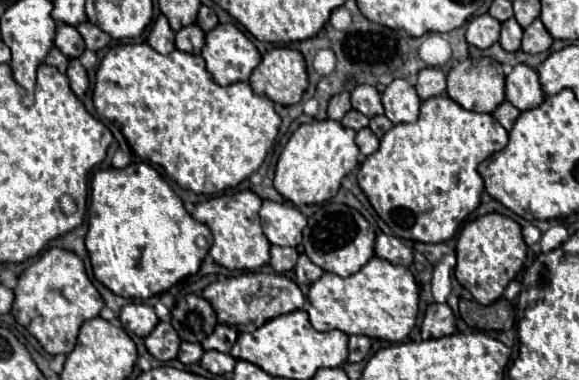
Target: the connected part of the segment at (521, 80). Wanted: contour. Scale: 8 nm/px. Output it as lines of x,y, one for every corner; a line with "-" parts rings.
516,65
512,73
506,75
506,99
520,111
538,107
544,101
538,73
528,65

